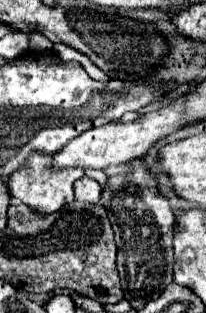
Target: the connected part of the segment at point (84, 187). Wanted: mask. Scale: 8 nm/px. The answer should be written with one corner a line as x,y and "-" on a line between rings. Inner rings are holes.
88,176
74,182
74,194
80,202
98,202
100,200
100,184

